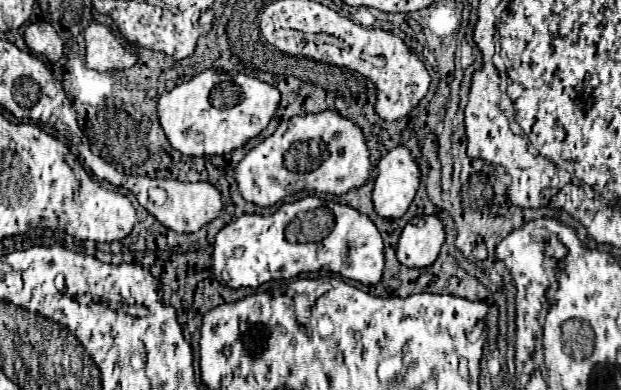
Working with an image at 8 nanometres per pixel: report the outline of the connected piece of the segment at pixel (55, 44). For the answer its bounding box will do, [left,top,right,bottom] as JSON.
[24,22,62,62]

